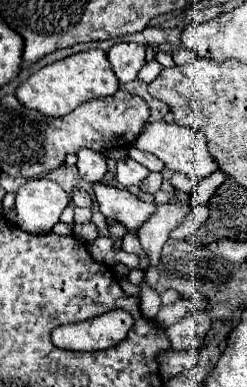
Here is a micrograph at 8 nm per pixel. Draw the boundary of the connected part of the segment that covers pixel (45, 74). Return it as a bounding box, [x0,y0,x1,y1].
[16,50,118,116]

